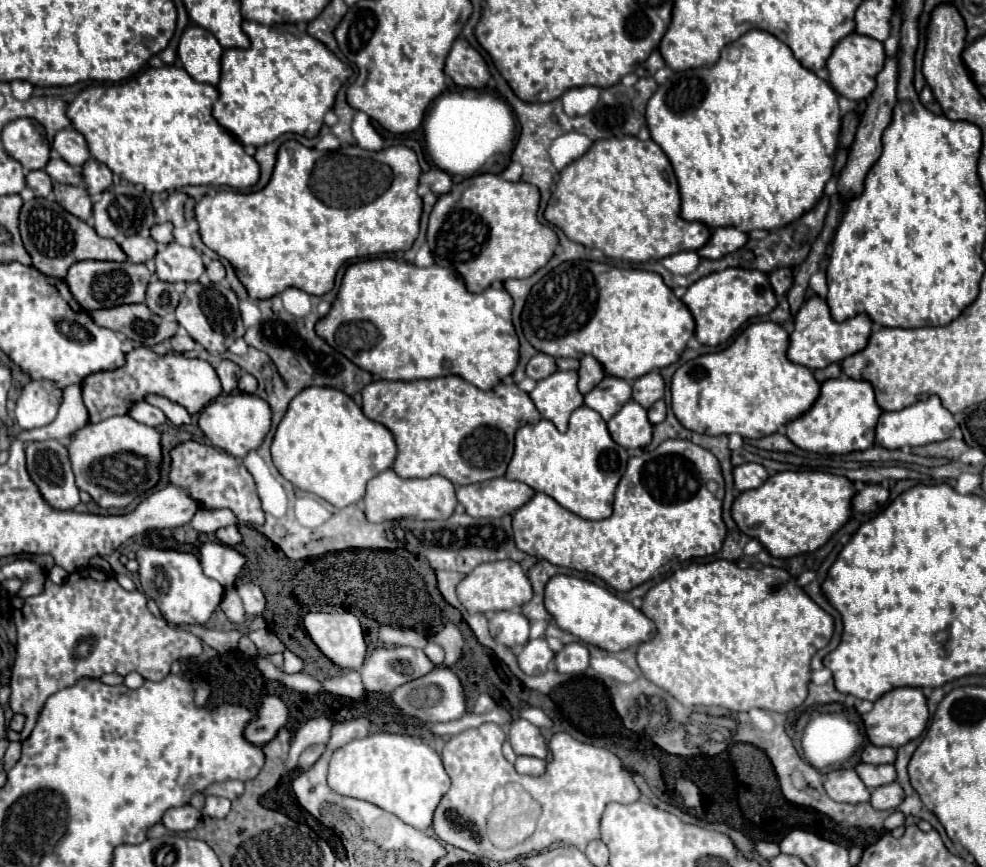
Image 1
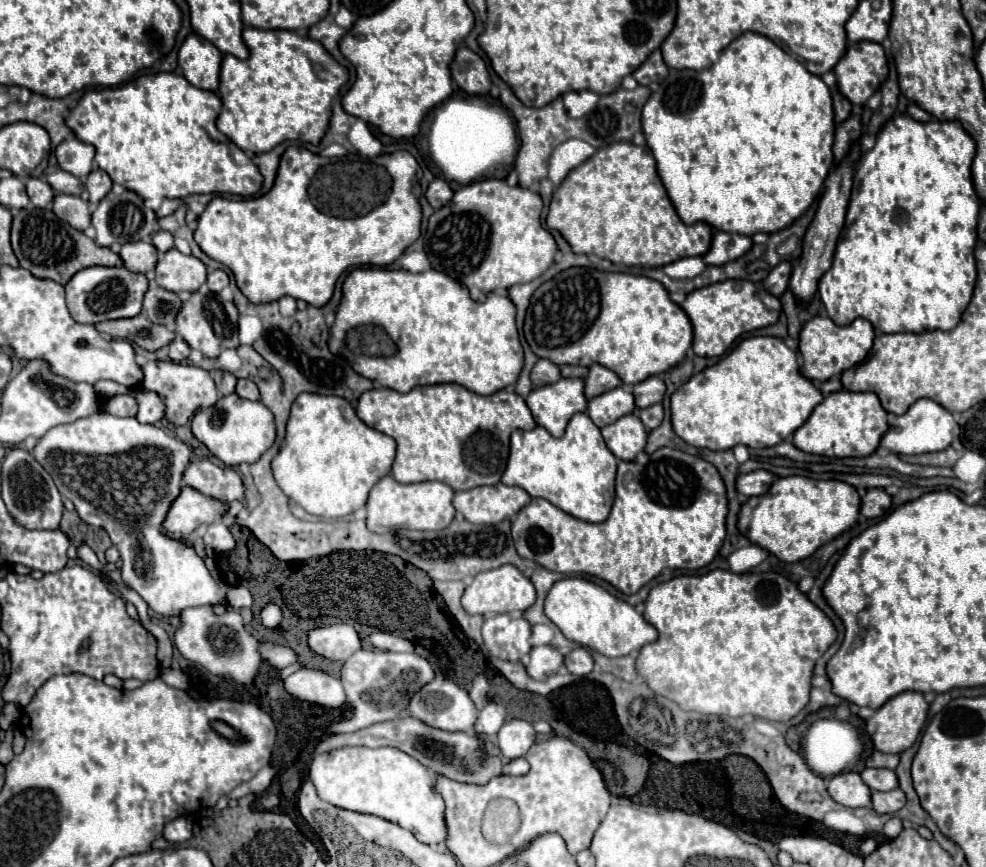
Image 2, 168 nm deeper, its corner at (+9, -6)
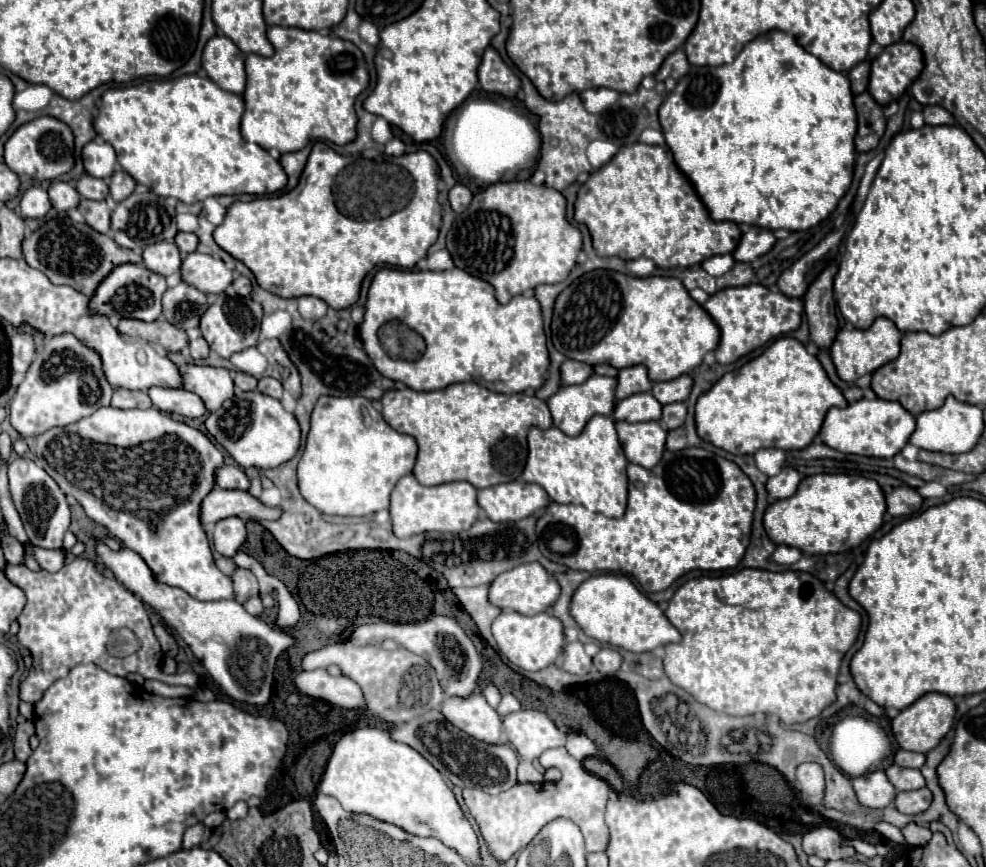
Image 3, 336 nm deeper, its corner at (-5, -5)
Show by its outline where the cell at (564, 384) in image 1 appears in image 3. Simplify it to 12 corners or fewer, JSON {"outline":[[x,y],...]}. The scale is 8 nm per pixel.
{"outline":[[614,377],[564,385],[546,403],[554,427],[580,435],[612,415]]}

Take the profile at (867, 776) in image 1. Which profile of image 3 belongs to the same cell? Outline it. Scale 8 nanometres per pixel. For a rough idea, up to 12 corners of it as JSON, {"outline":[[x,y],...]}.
{"outline":[[890,765],[888,781],[898,791],[922,789],[924,777],[918,769]]}

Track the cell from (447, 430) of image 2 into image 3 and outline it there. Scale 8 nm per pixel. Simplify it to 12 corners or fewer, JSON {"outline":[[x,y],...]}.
{"outline":[[472,381],[390,389],[384,421],[418,443],[420,485],[516,481],[536,395]]}

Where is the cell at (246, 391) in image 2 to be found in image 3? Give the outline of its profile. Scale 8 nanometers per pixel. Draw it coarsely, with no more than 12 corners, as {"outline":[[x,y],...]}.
{"outline":[[262,377],[256,391],[262,395],[282,397],[282,385],[272,377]]}

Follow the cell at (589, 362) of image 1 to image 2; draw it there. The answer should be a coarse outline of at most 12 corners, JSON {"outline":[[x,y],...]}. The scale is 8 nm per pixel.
{"outline":[[590,366],[586,382],[588,398],[622,386],[612,370]]}

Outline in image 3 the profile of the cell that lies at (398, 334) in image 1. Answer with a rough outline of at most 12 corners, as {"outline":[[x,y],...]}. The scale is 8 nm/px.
{"outline":[[384,267],[358,333],[414,391],[538,389],[540,303]]}

